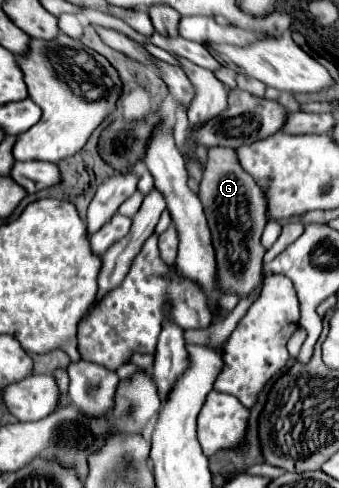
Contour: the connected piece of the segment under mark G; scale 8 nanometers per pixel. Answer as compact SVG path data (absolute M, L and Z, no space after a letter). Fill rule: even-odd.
M210 147L198 197L204 205L204 215L212 231L220 289L224 293L236 291L240 293L240 297L246 297L260 283L262 255L264 255L264 247L260 245L260 235L264 231L264 225L268 223L266 219L268 203L264 199L264 193L256 185L252 175L248 175L240 167L234 149Z

